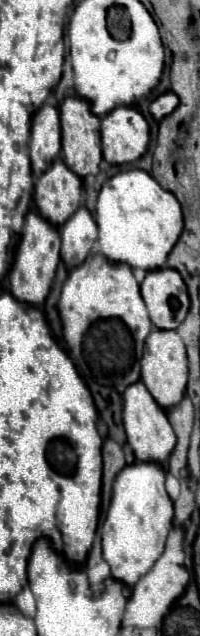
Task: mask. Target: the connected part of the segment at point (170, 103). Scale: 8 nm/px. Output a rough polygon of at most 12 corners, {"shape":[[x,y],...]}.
{"shape":[[173,92],[157,96],[149,110],[157,120],[171,114],[179,104]]}

